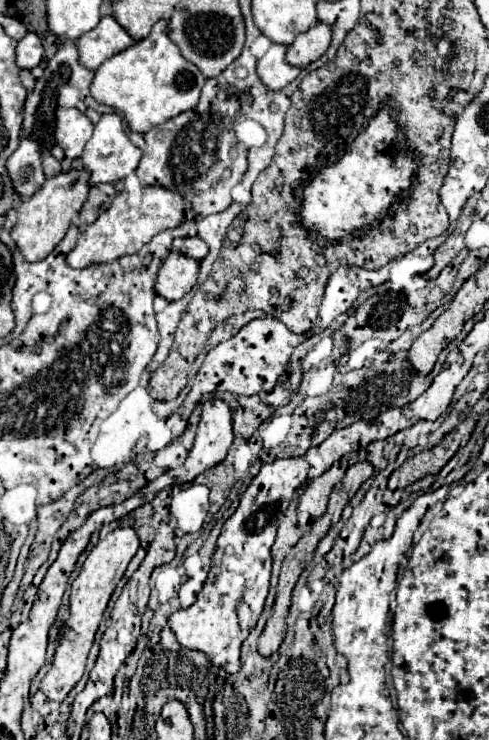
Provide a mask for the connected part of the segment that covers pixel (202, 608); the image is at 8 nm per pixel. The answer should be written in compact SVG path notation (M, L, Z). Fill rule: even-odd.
M287 458L287 460L275 460L271 464L265 464L261 468L261 472L257 474L257 478L243 492L241 504L235 510L235 514L221 528L221 534L217 538L217 550L211 560L211 570L203 584L203 590L197 594L197 602L193 606L189 606L187 610L177 610L175 614L169 616L169 626L175 634L175 638L179 640L179 644L183 648L203 652L215 668L223 668L229 674L239 672L241 644L249 636L249 630L255 626L255 622L263 610L265 598L267 598L269 576L271 576L271 546L273 546L275 534L277 534L277 516L291 504L297 488L305 486L307 480L311 482L311 478L307 476L307 464L303 464L303 458ZM239 604L245 606L247 610L251 610L249 624L241 624L239 612L237 612Z

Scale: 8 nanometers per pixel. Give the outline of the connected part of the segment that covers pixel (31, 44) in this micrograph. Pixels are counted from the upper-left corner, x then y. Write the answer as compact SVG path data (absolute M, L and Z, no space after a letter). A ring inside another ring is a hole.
M25 34L15 48L15 58L17 58L19 68L31 70L31 68L39 66L39 62L43 60L41 38L37 34Z

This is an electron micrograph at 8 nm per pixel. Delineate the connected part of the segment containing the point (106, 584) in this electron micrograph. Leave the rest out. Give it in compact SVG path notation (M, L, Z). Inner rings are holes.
M117 528L117 530L109 532L103 540L99 540L99 544L87 556L79 576L71 584L73 592L71 592L71 602L69 602L69 618L59 628L57 648L55 648L55 656L51 660L51 668L45 674L45 678L41 680L41 692L49 700L63 702L65 696L69 694L69 690L81 680L95 632L99 628L99 622L103 618L111 592L115 590L117 582L125 574L127 564L131 562L131 558L135 556L137 550L139 550L137 532L133 528Z

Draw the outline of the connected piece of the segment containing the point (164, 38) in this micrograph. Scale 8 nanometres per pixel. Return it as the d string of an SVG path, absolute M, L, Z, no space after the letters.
M157 24L147 38L107 58L95 70L91 96L99 104L119 110L133 132L147 132L169 118L195 108L203 84L205 76L199 72L199 68L181 56L179 46L169 40L165 24Z

